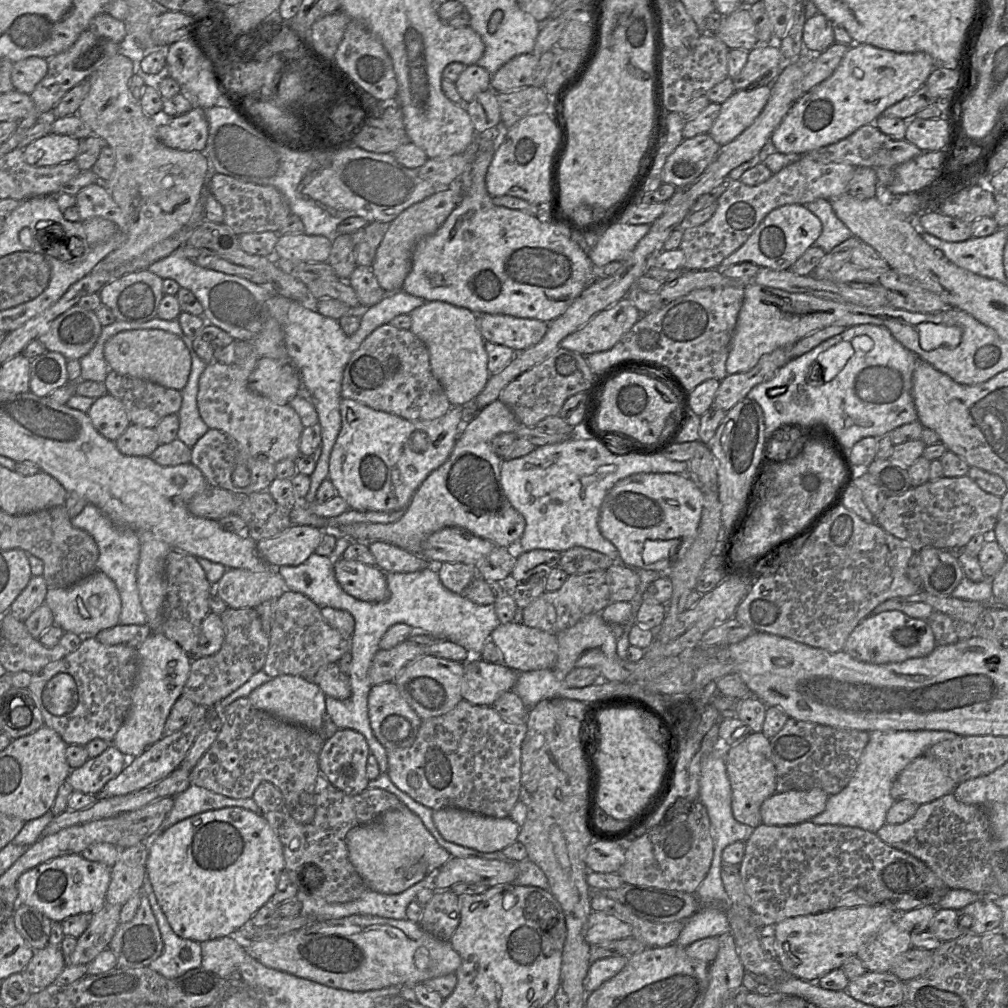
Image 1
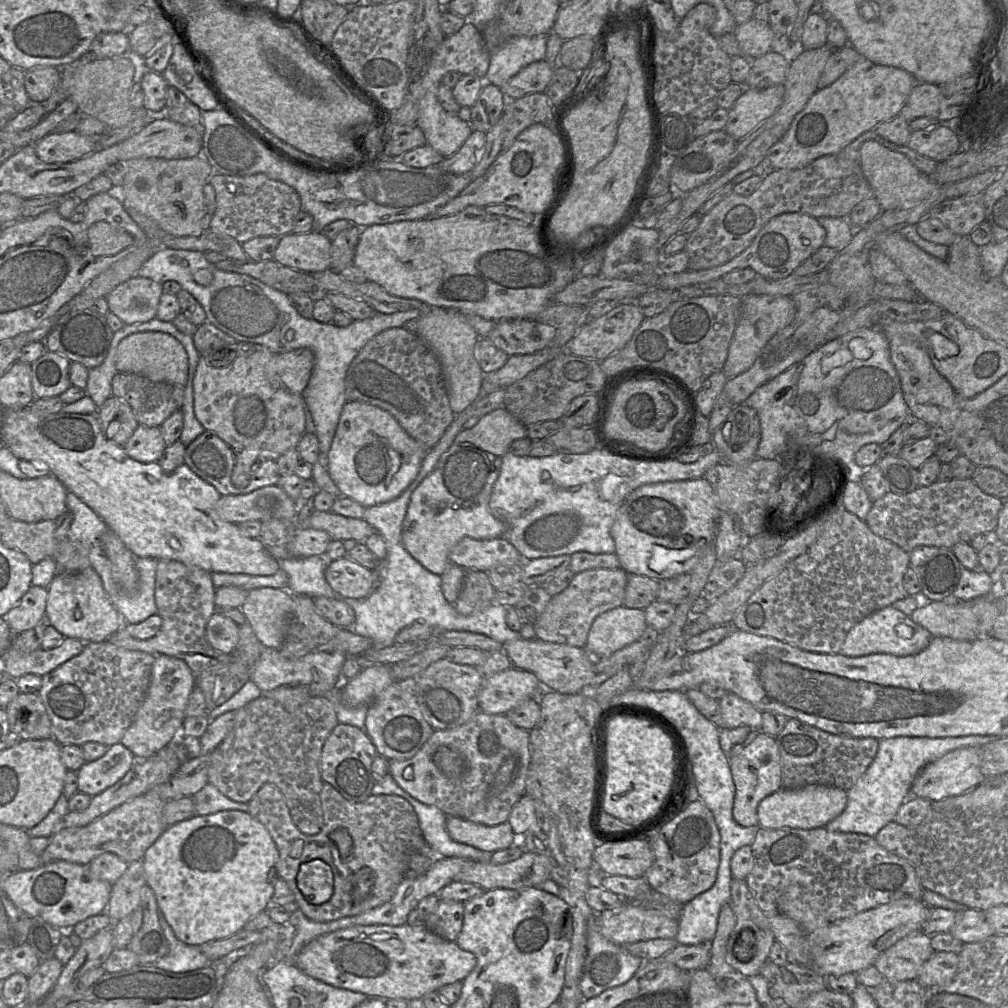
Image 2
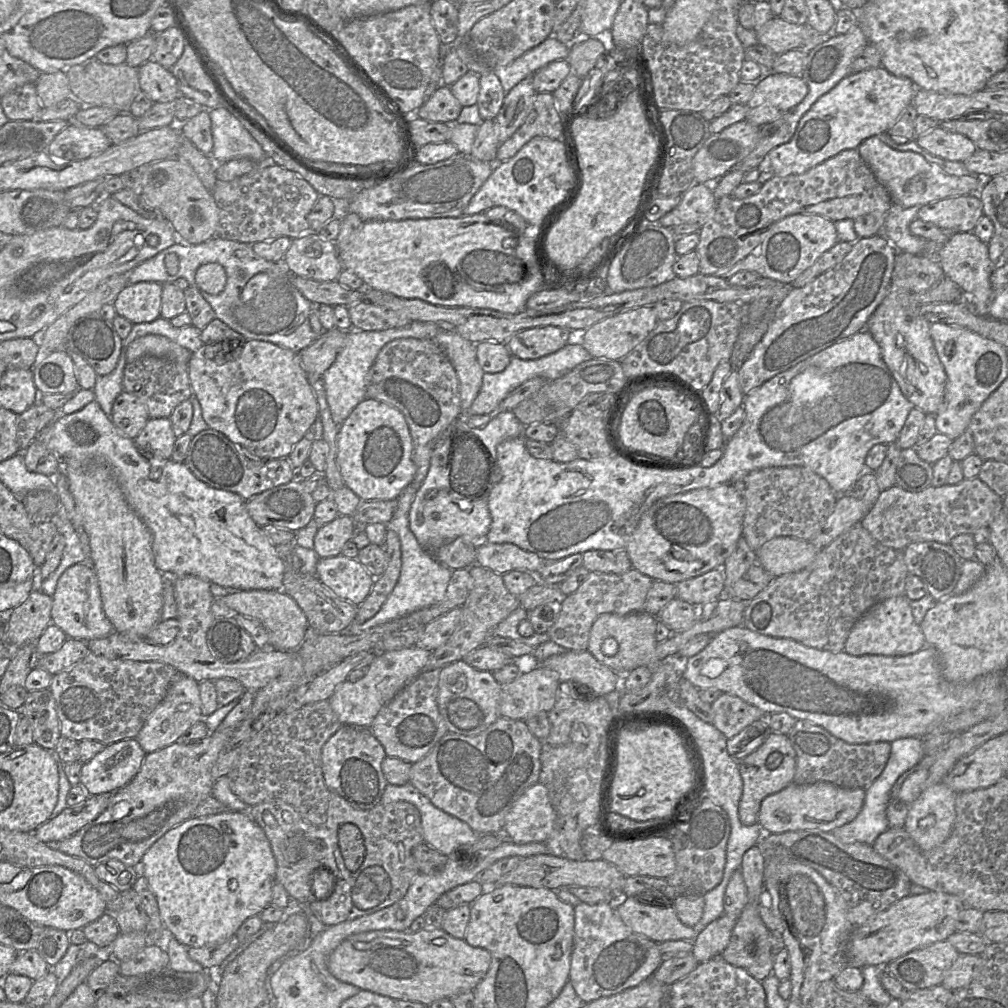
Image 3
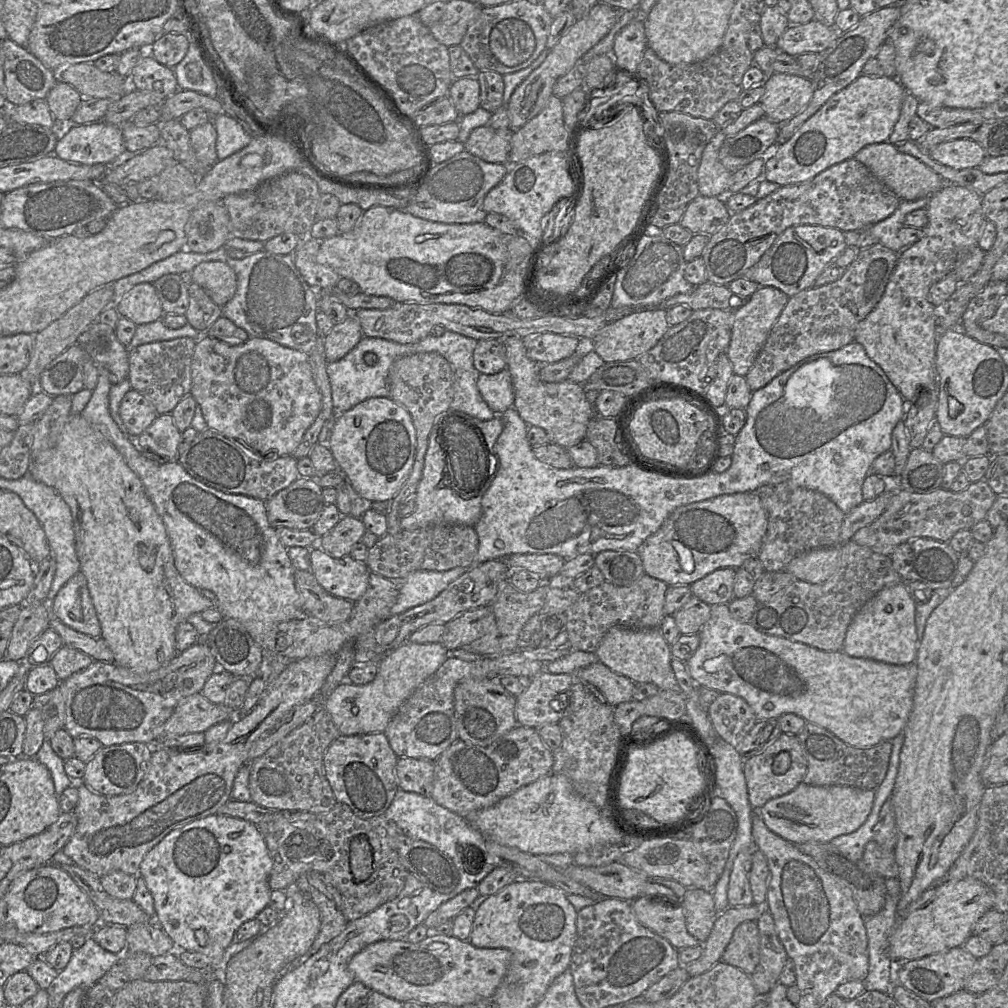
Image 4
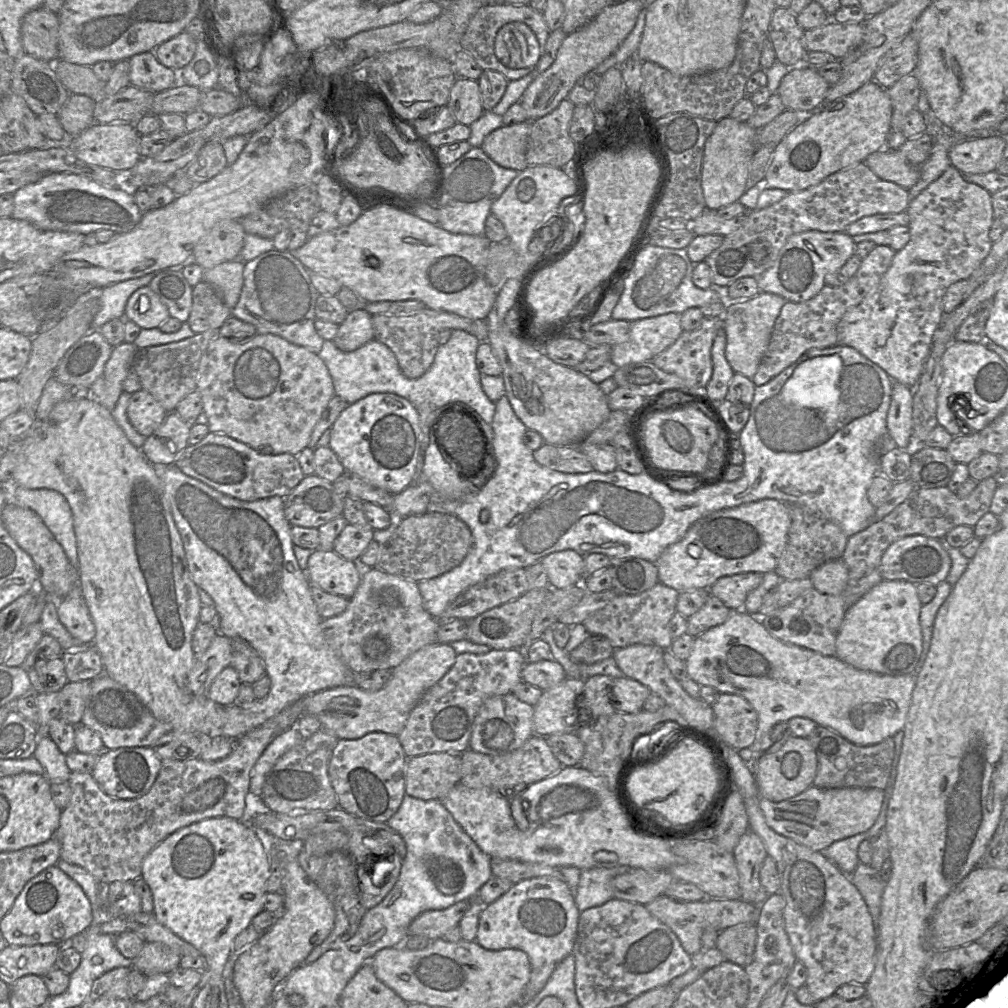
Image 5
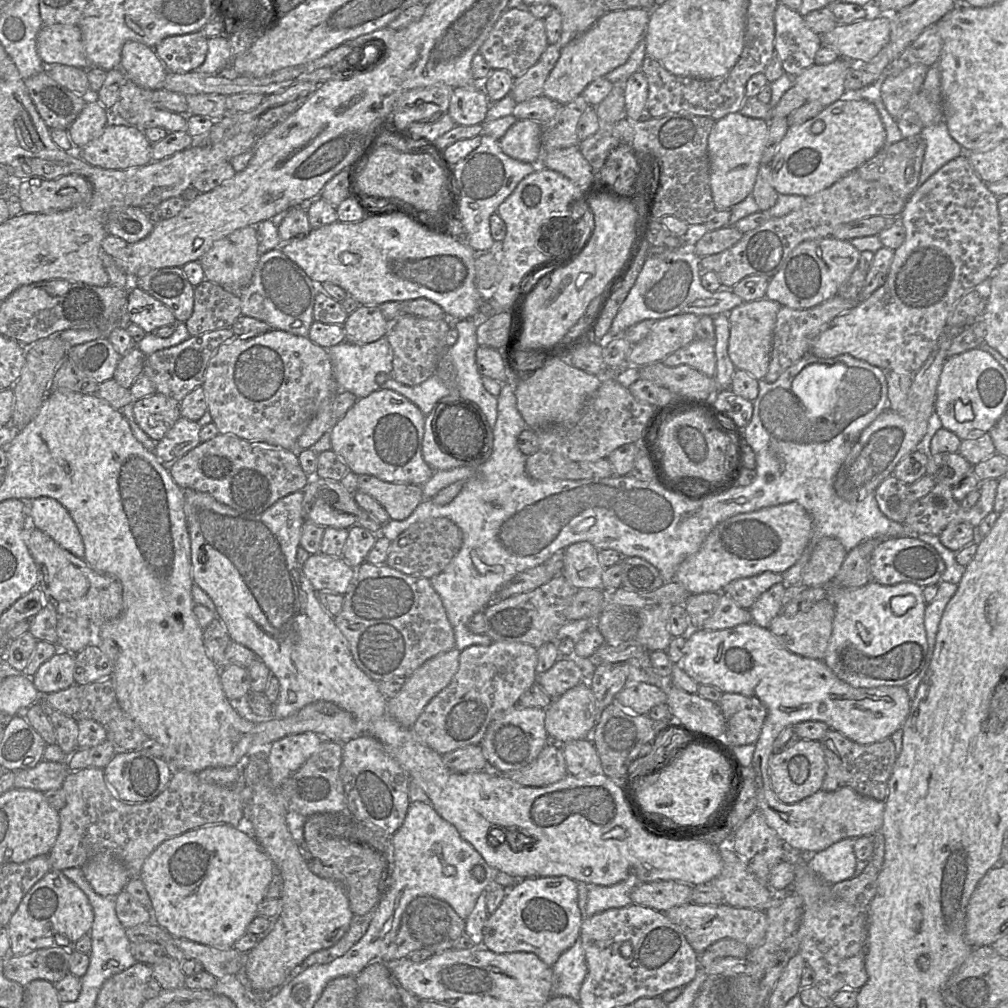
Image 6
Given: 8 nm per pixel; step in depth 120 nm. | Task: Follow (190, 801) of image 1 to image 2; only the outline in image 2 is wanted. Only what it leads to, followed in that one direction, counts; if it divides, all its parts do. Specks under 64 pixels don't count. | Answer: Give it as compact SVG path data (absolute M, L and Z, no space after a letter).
M211 784L204 786L191 798L193 799L196 815L207 815L224 810L249 811L248 803L237 802L228 798Z

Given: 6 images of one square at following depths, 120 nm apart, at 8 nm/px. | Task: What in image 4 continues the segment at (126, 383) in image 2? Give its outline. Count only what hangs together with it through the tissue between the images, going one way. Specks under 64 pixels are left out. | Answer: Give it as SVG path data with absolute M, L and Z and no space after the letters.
M176 338L153 342L129 350L128 381L131 389L142 394L158 415L171 414L176 405L191 391L191 362L197 340Z

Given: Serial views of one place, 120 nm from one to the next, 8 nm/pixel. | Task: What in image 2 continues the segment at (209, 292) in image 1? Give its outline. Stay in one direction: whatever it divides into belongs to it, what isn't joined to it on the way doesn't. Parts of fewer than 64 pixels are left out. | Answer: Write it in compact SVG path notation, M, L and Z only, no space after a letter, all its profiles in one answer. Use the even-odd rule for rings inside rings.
M169 247L159 248L136 273L137 276L152 279L159 283L167 281L176 281L181 288L189 292L203 307L206 313L206 322L209 322L233 337L237 342L250 342L261 344L275 353L290 352L299 348L309 348L313 351L315 362L314 367L305 390L302 395L307 405L306 415L306 432L316 432L321 450L322 465L329 465L329 451L336 436L341 412L343 406L348 401L346 396L346 374L353 359L357 356L365 344L378 333L394 327L402 327L412 319L417 319L421 316L419 309L409 311L399 311L395 313L385 314L376 311L371 317L354 320L346 327L340 327L331 323L323 323L315 318L306 318L302 316L292 303L289 295L274 289L265 283L251 276L236 272L227 272L217 269L214 264L209 262L205 254L200 251L173 249ZM171 256L176 256L188 262L188 266L183 266L181 263L171 263ZM199 269L208 269L213 274L213 281L208 286L202 286L195 282L193 272Z

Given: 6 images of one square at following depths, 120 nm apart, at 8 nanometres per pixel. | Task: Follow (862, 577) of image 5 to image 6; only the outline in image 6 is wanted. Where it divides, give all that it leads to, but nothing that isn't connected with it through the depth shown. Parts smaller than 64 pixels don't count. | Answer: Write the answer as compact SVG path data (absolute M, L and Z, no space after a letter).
M824 598L807 612L792 617L780 613L771 621L769 630L790 652L823 660L832 635L835 613L834 604Z

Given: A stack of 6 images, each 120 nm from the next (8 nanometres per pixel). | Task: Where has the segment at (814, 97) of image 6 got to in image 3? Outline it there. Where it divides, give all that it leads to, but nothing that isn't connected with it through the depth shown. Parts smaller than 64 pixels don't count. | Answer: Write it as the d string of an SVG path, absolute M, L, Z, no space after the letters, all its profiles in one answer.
M766 72L746 104L745 120L757 127L771 123L797 106L807 93L802 77Z

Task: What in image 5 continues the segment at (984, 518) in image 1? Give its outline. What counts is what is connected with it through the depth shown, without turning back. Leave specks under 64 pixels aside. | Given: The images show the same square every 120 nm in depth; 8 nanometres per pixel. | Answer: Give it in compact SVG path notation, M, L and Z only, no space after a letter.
M993 477L978 482L977 487L965 498L960 498L947 486L939 488L917 488L908 498L897 505L889 515L880 521L873 522L866 529L848 537L843 554L843 561L849 572L866 572L878 568L881 558L894 542L910 536L924 535L937 540L945 536L957 526L976 526L978 521L988 512L998 487Z

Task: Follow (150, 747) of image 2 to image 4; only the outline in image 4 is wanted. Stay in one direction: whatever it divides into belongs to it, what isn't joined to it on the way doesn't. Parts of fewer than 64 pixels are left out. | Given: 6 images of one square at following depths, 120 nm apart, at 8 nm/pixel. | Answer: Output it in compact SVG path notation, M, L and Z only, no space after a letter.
M195 693L178 703L164 725L163 738L205 732L219 722L234 721L239 716L239 711L224 703L215 704L202 693Z

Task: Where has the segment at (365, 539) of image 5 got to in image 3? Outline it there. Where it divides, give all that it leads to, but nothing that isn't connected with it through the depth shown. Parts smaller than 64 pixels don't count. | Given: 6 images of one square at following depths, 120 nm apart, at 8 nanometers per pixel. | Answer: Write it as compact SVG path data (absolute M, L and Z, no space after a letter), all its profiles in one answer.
M338 516L335 520L318 527L313 550L320 558L341 554L344 545L352 540L359 526L351 516Z

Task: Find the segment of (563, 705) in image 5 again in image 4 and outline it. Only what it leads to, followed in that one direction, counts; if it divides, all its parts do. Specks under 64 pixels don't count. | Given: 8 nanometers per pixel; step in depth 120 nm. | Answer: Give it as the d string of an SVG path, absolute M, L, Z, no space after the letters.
M542 671L532 677L528 689L516 697L515 717L518 725L538 728L544 724L558 724L564 712L559 712L556 694L560 692L563 696L569 696L569 690L575 682L575 674L552 674Z

